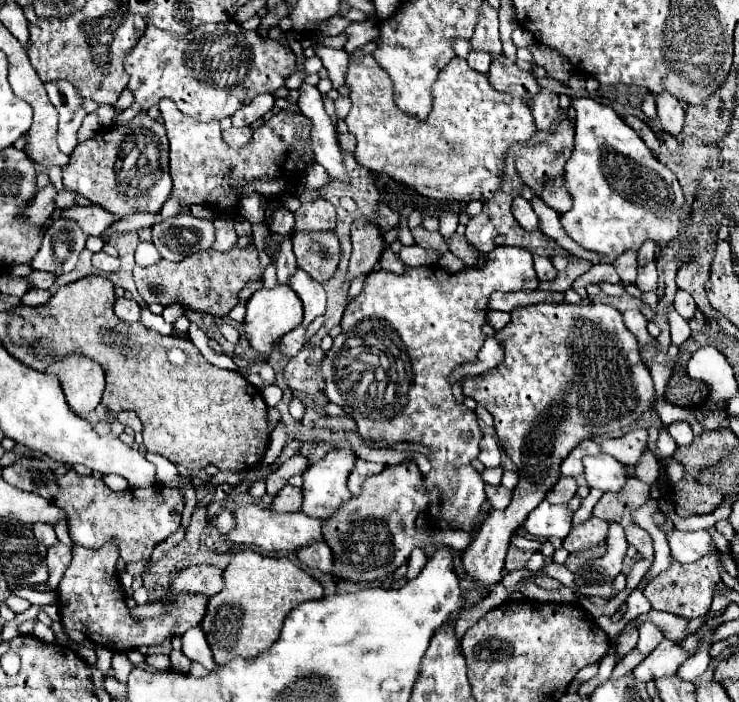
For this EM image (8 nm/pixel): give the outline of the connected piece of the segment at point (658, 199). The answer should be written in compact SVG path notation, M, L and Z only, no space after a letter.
M575 97L571 103L577 111L575 117L575 149L565 165L567 191L573 197L571 211L561 215L561 225L567 235L583 249L601 253L603 263L613 263L627 249L639 249L645 239L653 239L659 247L669 245L679 231L679 209L683 205L683 191L677 177L661 165L643 139L631 131L623 119L607 105L589 97Z

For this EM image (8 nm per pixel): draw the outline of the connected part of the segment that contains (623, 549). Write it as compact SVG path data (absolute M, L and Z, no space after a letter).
M609 523L607 535L607 553L599 559L587 561L575 577L573 577L573 589L577 595L583 597L601 597L601 599L613 599L617 593L613 589L615 577L621 573L621 561L627 553L628 543L625 531L617 523Z

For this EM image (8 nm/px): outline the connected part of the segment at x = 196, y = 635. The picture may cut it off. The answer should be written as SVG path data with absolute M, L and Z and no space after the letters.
M201 627L189 629L189 631L181 637L181 641L183 641L183 649L181 649L181 651L183 651L191 661L199 661L207 671L217 669L217 663L215 663L213 657L211 657L211 649L209 649L209 645L207 645L207 641L205 641L205 637L203 637Z

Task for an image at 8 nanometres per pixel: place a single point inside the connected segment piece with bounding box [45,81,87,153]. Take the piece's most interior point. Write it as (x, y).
(62, 94)

